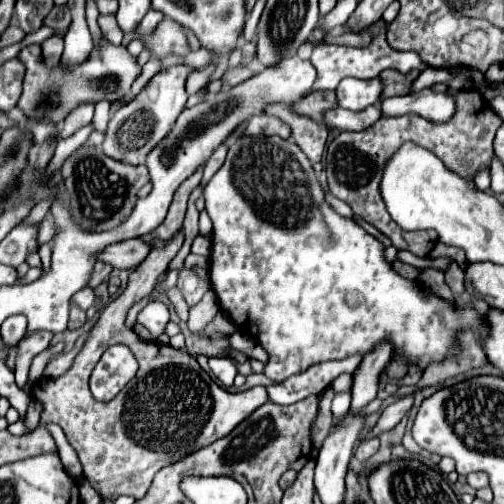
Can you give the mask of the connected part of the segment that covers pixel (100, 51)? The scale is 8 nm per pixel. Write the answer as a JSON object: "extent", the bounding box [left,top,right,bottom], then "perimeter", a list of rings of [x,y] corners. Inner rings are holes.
{"extent":[18,37,142,123],"perimeter":[[[102,37],[102,45],[94,47],[92,57],[80,65],[80,69],[62,69],[60,65],[56,69],[48,69],[42,61],[42,49],[40,45],[24,47],[18,55],[18,59],[26,65],[26,77],[24,77],[24,91],[20,95],[18,107],[24,111],[24,115],[32,121],[38,121],[42,117],[48,117],[52,123],[60,123],[66,119],[66,115],[84,101],[122,101],[124,105],[132,103],[136,95],[130,95],[132,83],[140,77],[142,67],[138,65],[138,57],[130,55],[128,49],[122,45],[108,45]]]}

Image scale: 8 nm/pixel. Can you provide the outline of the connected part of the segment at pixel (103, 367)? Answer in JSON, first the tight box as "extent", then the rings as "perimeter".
{"extent":[89,345,138,401],"perimeter":[[[126,345],[110,347],[98,361],[89,379],[92,395],[98,401],[110,401],[136,375],[138,363]]]}

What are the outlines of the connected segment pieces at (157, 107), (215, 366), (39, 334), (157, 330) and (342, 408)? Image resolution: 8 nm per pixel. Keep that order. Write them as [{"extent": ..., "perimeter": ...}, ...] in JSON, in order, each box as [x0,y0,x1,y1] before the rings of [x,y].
[{"extent":[102,65,192,165],"perimeter":[[[178,65],[178,67],[170,67],[160,71],[156,77],[150,79],[150,83],[142,89],[138,101],[134,101],[128,107],[118,109],[110,121],[108,121],[108,129],[106,129],[106,137],[102,143],[102,153],[122,161],[122,163],[130,163],[130,165],[142,165],[148,157],[148,153],[170,133],[172,125],[176,123],[178,115],[184,109],[184,103],[188,99],[188,95],[184,93],[184,77],[188,77],[192,69]]]},{"extent":[208,357,238,387],"perimeter":[[[208,357],[208,367],[222,381],[224,387],[232,387],[232,381],[238,371],[230,357]]]},{"extent":[16,331,52,387],"perimeter":[[[34,331],[34,333],[26,333],[24,339],[18,343],[18,351],[16,351],[16,385],[24,387],[28,381],[28,371],[30,371],[30,363],[32,359],[42,353],[44,349],[48,349],[52,339],[50,331]]]},{"extent":[138,301,170,339],"perimeter":[[[150,301],[138,315],[138,323],[144,325],[154,339],[160,339],[164,335],[166,323],[170,319],[168,307],[160,301]]]},{"extent":[336,389,350,417],"perimeter":[[[350,389],[336,393],[336,417],[342,417],[350,407]]]}]

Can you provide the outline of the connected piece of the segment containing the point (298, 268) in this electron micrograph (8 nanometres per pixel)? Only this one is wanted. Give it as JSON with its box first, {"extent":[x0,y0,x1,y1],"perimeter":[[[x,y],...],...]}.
{"extent":[204,135,484,383],"perimeter":[[[242,135],[238,137],[226,155],[224,165],[218,169],[218,173],[210,179],[210,183],[204,189],[204,199],[206,199],[206,211],[214,223],[214,231],[212,231],[212,265],[210,265],[210,283],[212,289],[220,301],[220,307],[234,319],[236,325],[244,327],[246,331],[250,331],[250,335],[256,335],[258,343],[268,351],[270,361],[264,369],[264,375],[268,379],[272,379],[274,383],[282,383],[284,379],[288,379],[290,375],[298,375],[304,373],[310,365],[320,363],[320,361],[328,361],[328,359],[342,359],[354,353],[364,355],[366,351],[372,349],[374,343],[378,341],[392,341],[396,349],[404,349],[404,353],[420,367],[426,369],[430,363],[434,361],[442,361],[448,353],[454,353],[454,343],[456,343],[456,333],[462,329],[472,329],[478,331],[480,337],[484,337],[484,319],[480,313],[474,311],[474,307],[466,307],[466,309],[458,309],[454,305],[450,305],[448,301],[426,293],[418,283],[400,277],[398,273],[394,273],[394,269],[390,269],[390,263],[386,263],[384,259],[384,245],[374,239],[372,235],[368,235],[360,225],[356,225],[350,219],[340,217],[338,213],[334,213],[334,209],[324,201],[324,189],[320,187],[314,169],[308,161],[308,157],[304,157],[304,151],[278,137],[266,137],[266,135]]]}

